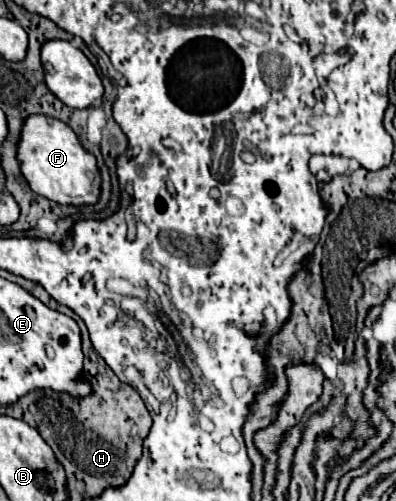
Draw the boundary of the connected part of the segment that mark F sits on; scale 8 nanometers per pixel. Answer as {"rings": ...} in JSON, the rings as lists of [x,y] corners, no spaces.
{"rings":[[[36,115],[28,117],[22,129],[22,139],[18,145],[18,159],[22,165],[22,175],[34,193],[56,201],[60,205],[96,205],[100,199],[102,177],[96,165],[96,157],[82,147],[76,133],[62,121]]]}

